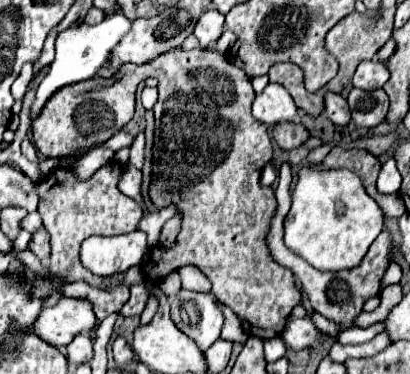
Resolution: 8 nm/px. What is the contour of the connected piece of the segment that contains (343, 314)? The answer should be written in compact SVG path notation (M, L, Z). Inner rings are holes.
M282 164L278 168L278 186L276 186L276 210L274 210L274 216L270 220L270 230L268 230L268 250L270 250L270 256L274 258L274 262L288 270L292 270L292 274L300 280L302 284L302 290L308 294L310 302L312 302L312 308L322 314L324 318L340 324L342 328L348 328L352 326L354 318L362 312L362 304L376 296L376 290L380 288L380 278L384 276L384 268L388 268L388 250L392 246L392 234L388 230L380 232L380 236L372 242L370 250L366 252L366 256L362 258L362 262L356 266L356 268L350 268L350 270L338 270L338 272L320 272L316 270L314 266L310 266L306 260L300 260L294 252L290 252L282 240L282 224L284 224L284 218L290 210L290 180L292 180L292 174L290 174L290 166L288 164Z

